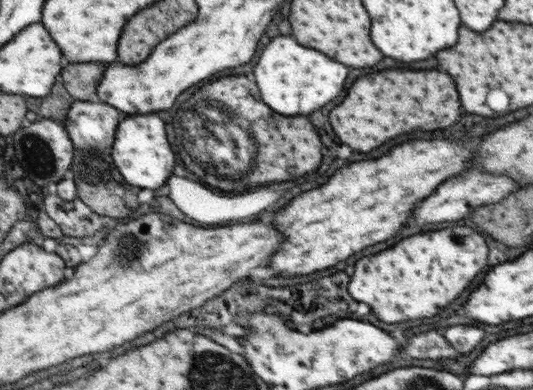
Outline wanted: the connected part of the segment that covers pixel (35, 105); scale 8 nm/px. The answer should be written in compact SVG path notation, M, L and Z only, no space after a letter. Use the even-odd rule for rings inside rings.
M59 82L49 95L28 98L30 110L35 112L38 118L52 118L53 121L65 121L73 102L75 99L62 82Z

